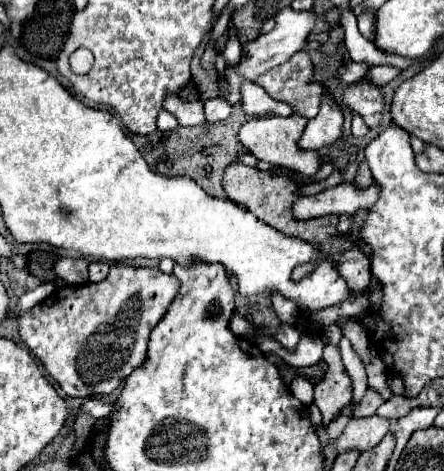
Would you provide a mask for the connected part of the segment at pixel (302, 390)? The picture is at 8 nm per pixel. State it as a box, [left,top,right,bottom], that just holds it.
[290,376,314,406]

